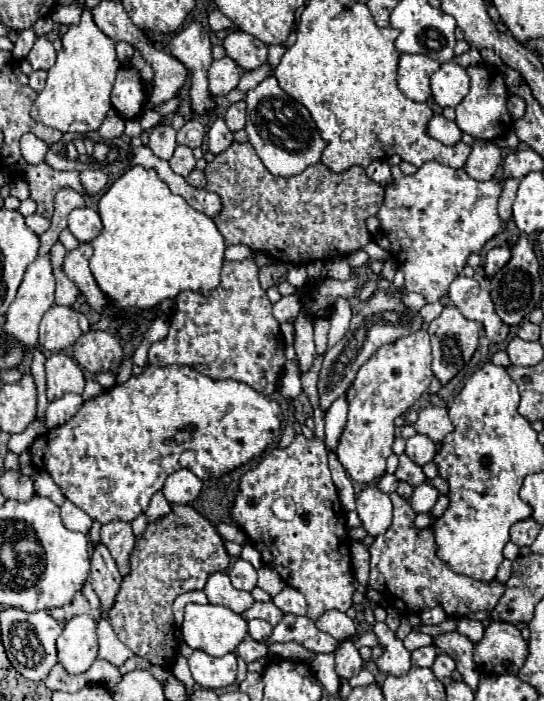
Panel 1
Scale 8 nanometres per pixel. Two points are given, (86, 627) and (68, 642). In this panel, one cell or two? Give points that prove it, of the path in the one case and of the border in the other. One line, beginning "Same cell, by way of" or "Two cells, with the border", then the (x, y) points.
Same cell, by way of (77, 636)

